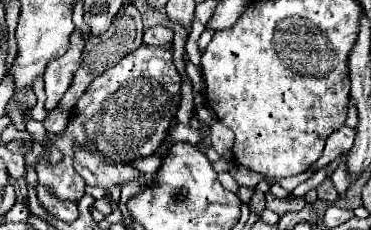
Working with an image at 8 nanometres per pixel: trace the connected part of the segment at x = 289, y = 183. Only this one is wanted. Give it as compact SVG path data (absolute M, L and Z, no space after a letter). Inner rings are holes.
M306 171L298 175L282 178L279 180L274 178L267 178L267 181L271 184L277 182L281 184L283 188L285 188L290 192L291 190L293 190L293 188L301 184L301 182L304 182L305 180L309 179L311 176L312 176L312 173L310 171Z

